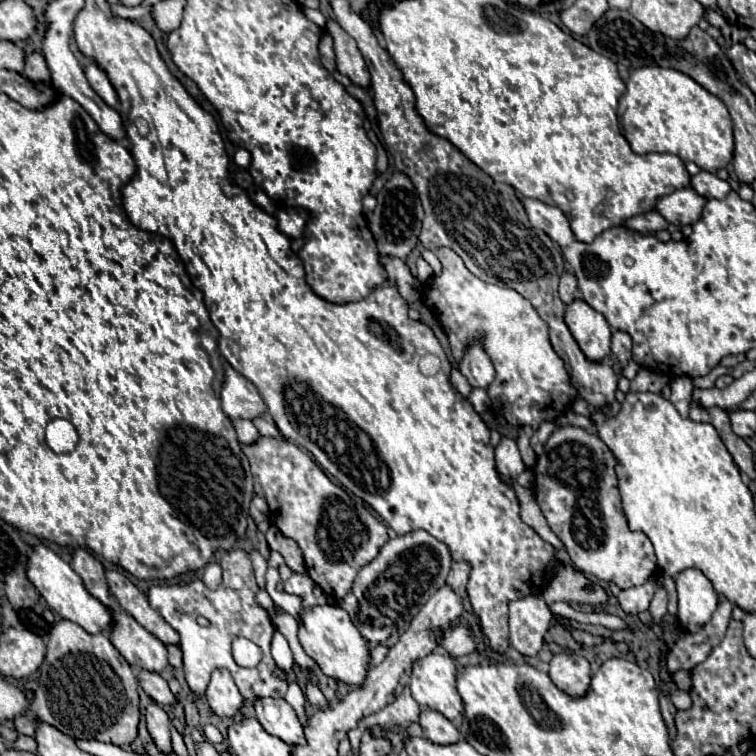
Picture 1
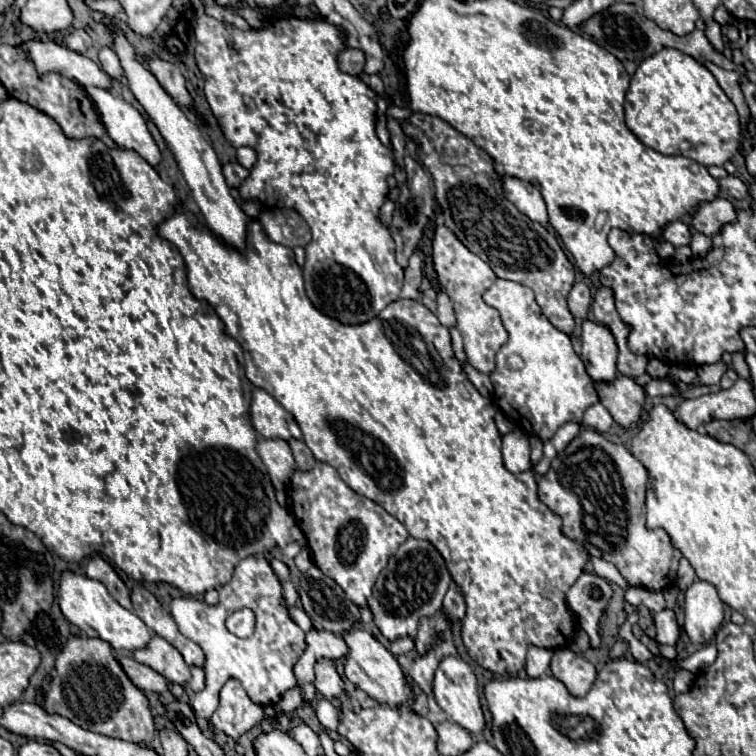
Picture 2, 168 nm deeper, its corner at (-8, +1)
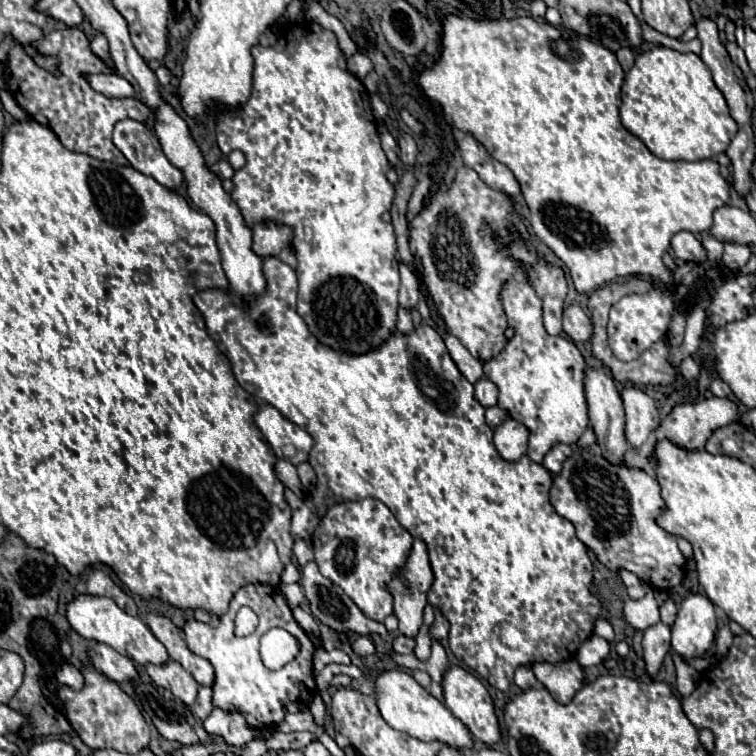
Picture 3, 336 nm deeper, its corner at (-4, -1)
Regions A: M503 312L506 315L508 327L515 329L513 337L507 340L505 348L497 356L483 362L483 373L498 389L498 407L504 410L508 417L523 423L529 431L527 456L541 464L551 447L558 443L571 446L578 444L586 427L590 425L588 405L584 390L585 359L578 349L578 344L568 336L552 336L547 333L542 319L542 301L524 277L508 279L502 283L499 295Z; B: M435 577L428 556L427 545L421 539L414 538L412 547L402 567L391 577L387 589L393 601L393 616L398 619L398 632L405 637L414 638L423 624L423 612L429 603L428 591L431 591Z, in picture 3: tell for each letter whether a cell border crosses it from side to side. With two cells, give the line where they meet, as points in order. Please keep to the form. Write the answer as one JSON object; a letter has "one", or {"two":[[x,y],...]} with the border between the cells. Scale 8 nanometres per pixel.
{"A":"one","B":"one"}

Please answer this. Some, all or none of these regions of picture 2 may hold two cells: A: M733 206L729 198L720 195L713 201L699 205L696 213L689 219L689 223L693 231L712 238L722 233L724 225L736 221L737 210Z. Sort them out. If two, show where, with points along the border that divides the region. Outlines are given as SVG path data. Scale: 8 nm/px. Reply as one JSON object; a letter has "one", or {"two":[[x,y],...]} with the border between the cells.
{"A":"one"}

